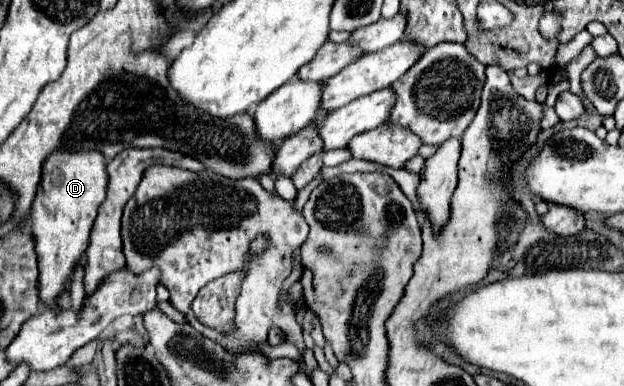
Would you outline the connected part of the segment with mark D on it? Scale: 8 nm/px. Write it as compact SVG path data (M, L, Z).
M100 152L54 154L46 158L42 180L32 204L30 232L36 240L38 256L38 298L50 310L60 310L58 296L66 290L74 268L86 256L90 230L96 220L98 206L106 198L106 160Z

